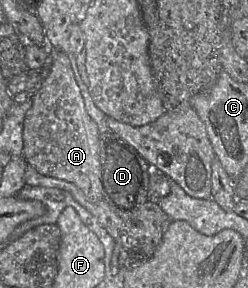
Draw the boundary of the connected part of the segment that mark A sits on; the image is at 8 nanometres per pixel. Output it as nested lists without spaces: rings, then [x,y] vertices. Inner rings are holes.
[[[49,48],[49,54],[52,56],[49,72],[44,76],[39,91],[32,96],[32,105],[24,118],[22,156],[40,174],[71,182],[81,189],[91,202],[100,201],[103,199],[103,189],[98,125],[85,109],[68,54],[52,48]]]

